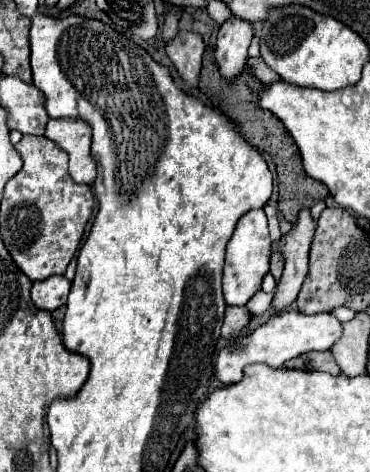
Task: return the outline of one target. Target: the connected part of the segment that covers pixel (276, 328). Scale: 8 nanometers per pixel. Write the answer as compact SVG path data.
M283 310L277 314L271 314L265 324L255 328L251 334L241 336L235 340L233 348L231 344L225 346L215 362L215 378L223 384L235 384L243 378L243 368L247 364L269 364L271 368L281 368L287 360L311 352L311 350L331 350L331 346L341 338L341 322L329 314L313 314L303 316L299 310Z

